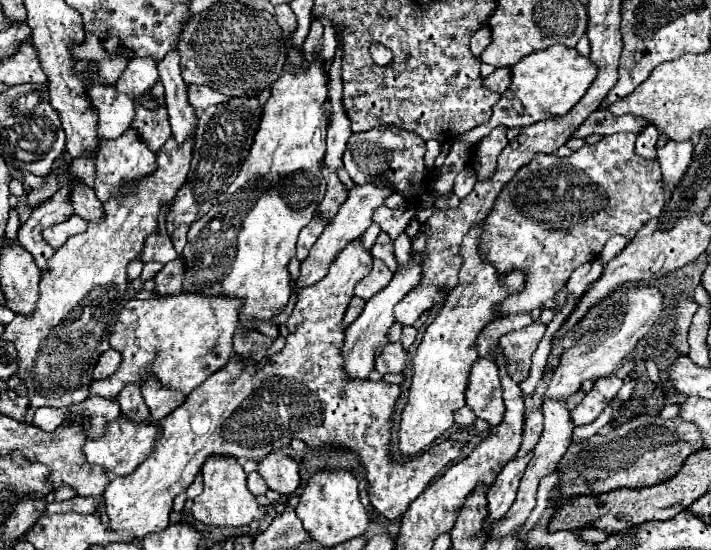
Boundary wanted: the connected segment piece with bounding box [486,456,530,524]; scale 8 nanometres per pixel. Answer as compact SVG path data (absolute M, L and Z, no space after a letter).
M516 456L512 460L508 460L502 466L496 482L488 488L488 494L486 494L486 498L488 498L488 512L490 512L488 514L488 524L496 522L498 518L502 518L510 510L510 506L512 506L512 502L516 498L518 482L520 482L520 478L524 474L526 464L530 462L528 458L530 456L522 456L522 458Z

